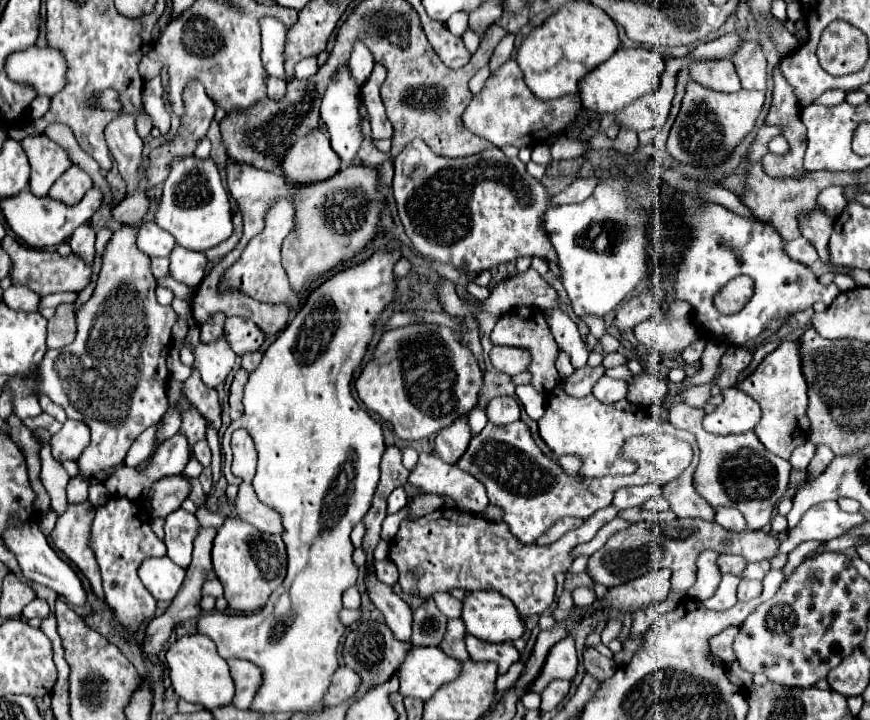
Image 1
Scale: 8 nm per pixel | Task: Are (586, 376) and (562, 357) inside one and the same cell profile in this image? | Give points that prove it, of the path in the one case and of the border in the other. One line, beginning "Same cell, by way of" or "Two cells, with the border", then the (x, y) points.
Two cells, with the border (562, 379), (565, 379), (565, 377), (568, 375), (572, 375), (575, 369)

